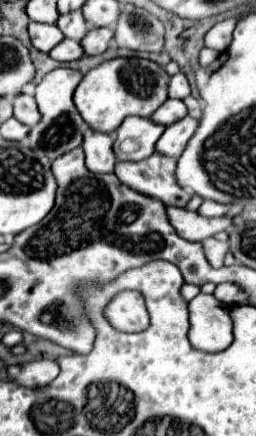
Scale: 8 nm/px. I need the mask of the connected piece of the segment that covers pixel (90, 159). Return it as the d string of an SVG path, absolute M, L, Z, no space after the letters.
M87 129L83 139L85 165L91 173L113 173L115 153L113 153L113 137L107 133Z

